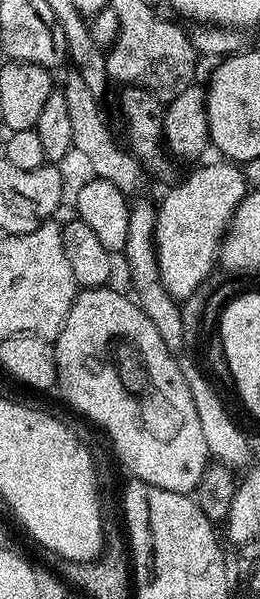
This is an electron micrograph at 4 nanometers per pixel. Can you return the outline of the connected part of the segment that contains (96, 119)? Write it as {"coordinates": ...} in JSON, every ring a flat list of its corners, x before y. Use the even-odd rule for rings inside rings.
{"coordinates":[[76,71,69,73,69,78,65,81,65,86,60,90,63,99,67,99,67,111,71,118,71,139,73,148,79,154,85,156,85,161,90,165,92,176,107,179,107,183,115,183,119,191,126,195,137,195,147,182,145,166,129,152,124,144,121,145,113,138,113,133,109,130,109,121,105,118,105,113,101,110,102,102,87,88,87,83,79,79]]}

